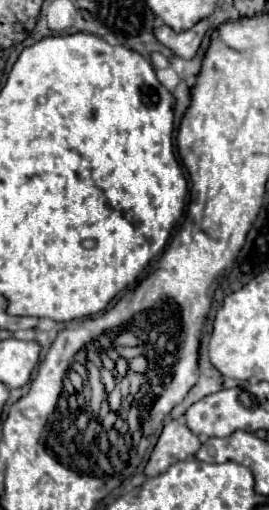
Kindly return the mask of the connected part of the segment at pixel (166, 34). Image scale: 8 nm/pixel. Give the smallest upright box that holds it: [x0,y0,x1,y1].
[156,19,210,59]

